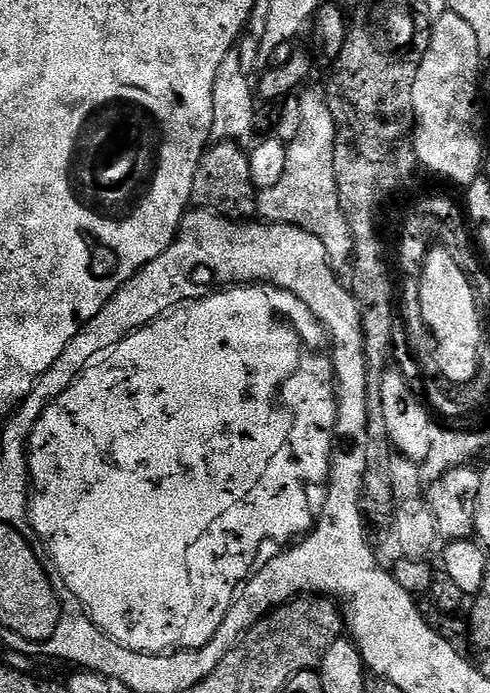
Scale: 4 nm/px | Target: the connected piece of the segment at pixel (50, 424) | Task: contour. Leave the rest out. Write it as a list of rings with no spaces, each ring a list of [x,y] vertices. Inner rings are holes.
[[[229,286],[223,290],[213,291],[200,300],[190,300],[188,303],[172,309],[165,316],[158,317],[158,319],[152,324],[145,326],[145,328],[132,332],[99,362],[89,364],[84,369],[84,373],[42,414],[42,418],[38,418],[34,430],[28,435],[28,474],[30,477],[28,518],[32,522],[32,530],[36,533],[38,539],[43,542],[44,547],[48,549],[52,566],[56,569],[56,574],[59,576],[61,584],[64,585],[71,596],[78,598],[78,602],[84,607],[84,611],[87,612],[92,623],[100,627],[111,640],[118,642],[122,646],[126,646],[131,652],[145,652],[151,656],[159,656],[177,650],[206,646],[206,642],[210,642],[210,638],[214,638],[218,626],[222,626],[222,622],[230,610],[232,601],[236,599],[238,589],[249,579],[250,573],[257,563],[256,555],[259,554],[260,547],[267,540],[295,541],[297,538],[311,532],[314,527],[314,515],[312,516],[312,504],[308,501],[307,484],[323,485],[327,481],[328,473],[332,471],[332,450],[334,447],[334,433],[336,431],[336,405],[338,401],[331,383],[319,384],[316,381],[315,374],[310,369],[298,369],[302,358],[300,336],[290,325],[283,324],[282,321],[275,320],[272,317],[272,300],[264,292],[267,291],[260,286]],[[300,383],[304,383],[308,387],[308,404],[296,404],[296,400],[300,400],[304,396],[303,390],[300,389]]]

